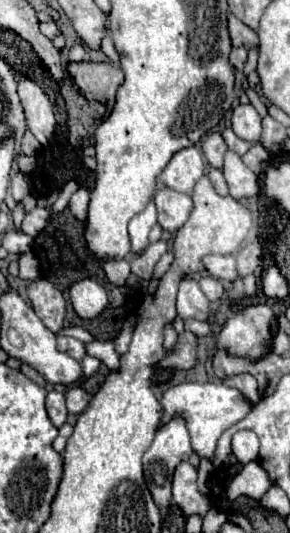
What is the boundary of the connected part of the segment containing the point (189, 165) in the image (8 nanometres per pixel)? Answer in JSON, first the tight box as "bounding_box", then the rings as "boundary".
{"bounding_box":[160,146,204,194],"boundary":[[[190,146],[172,156],[170,164],[160,174],[160,182],[182,194],[192,194],[192,188],[202,174],[204,174],[202,152]]]}

